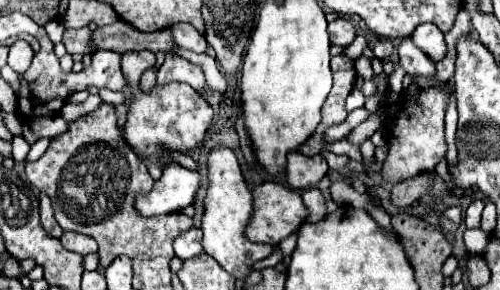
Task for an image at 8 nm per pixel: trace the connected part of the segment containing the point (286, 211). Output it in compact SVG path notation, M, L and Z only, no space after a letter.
M261 183L257 189L253 189L253 201L255 201L255 213L253 213L253 223L249 223L247 231L253 243L279 245L285 237L295 233L297 227L309 217L309 211L303 205L301 195L279 183Z

